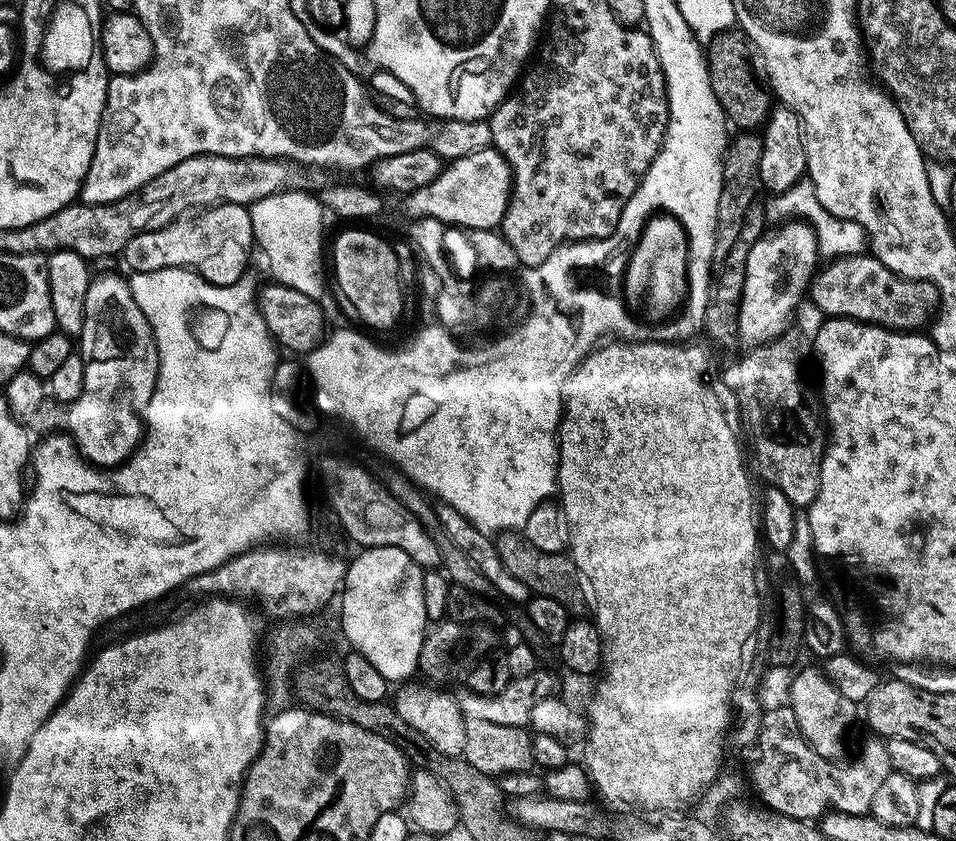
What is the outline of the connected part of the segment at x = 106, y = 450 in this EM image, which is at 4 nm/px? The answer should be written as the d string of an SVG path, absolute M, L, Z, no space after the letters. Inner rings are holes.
M100 276L93 279L90 290L86 290L86 322L78 337L78 355L84 359L86 378L82 394L67 405L69 426L67 431L74 441L79 453L89 465L101 470L111 470L128 460L145 437L145 422L142 414L154 394L155 382L160 369L160 352L156 349L156 339L146 314L138 310L134 294L127 279L120 276Z

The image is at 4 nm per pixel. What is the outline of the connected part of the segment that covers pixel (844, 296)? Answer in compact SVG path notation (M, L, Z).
M871 254L859 256L837 256L829 259L812 277L811 283L806 291L807 299L812 299L812 304L823 315L828 318L845 316L848 320L863 320L865 324L882 324L886 328L897 330L916 330L924 320L924 307L933 303L936 296L936 288L931 284L925 284L916 280L907 280L904 276L894 274L879 260Z

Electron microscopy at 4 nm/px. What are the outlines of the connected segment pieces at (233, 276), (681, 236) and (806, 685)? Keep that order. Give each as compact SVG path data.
M218 204L201 211L193 220L181 218L165 228L136 234L126 242L122 261L129 273L188 268L206 282L226 286L238 282L249 271L248 259L254 252L249 209L242 204Z
M654 208L648 212L652 218L650 222L642 222L640 232L646 232L630 268L628 288L626 288L626 314L632 308L636 312L636 326L644 330L644 340L662 340L678 342L678 324L684 320L680 318L668 322L668 304L670 310L676 306L678 300L692 300L692 290L688 288L688 268L692 260L692 236L690 226L684 220L666 210Z
M818 667L804 668L795 673L793 685L790 686L790 707L806 743L823 756L839 757L844 739L848 736L848 727L855 722L856 716L858 720L858 704L840 694L836 684Z

